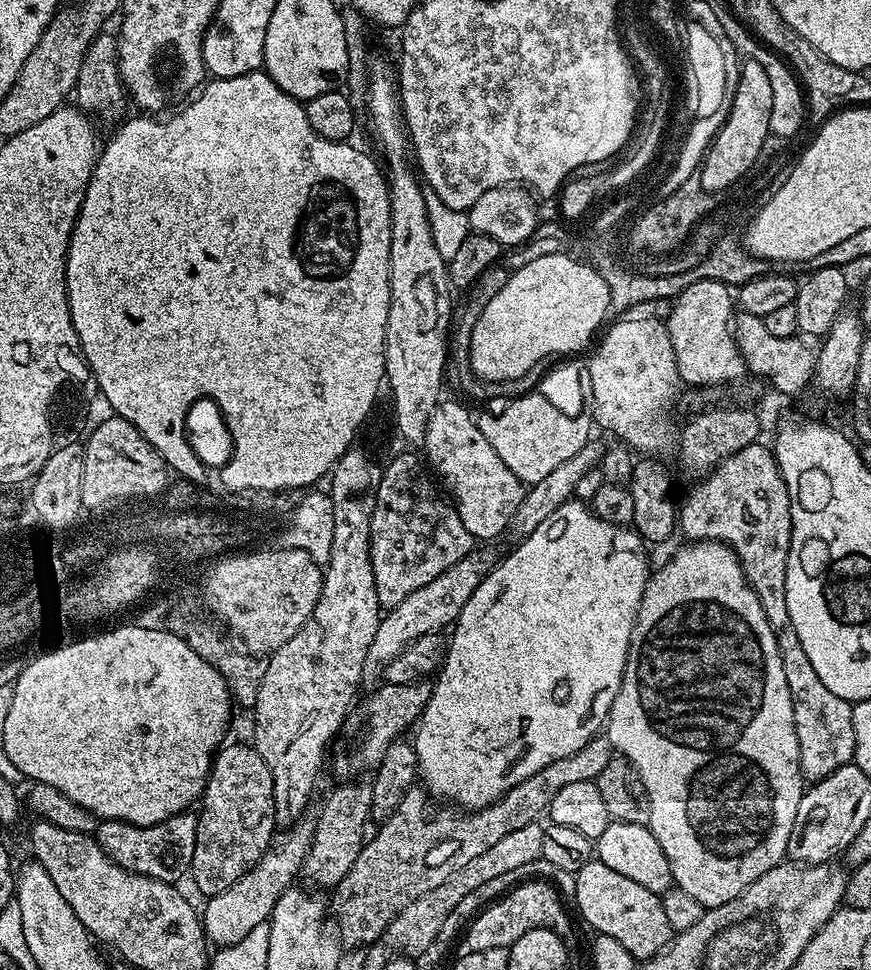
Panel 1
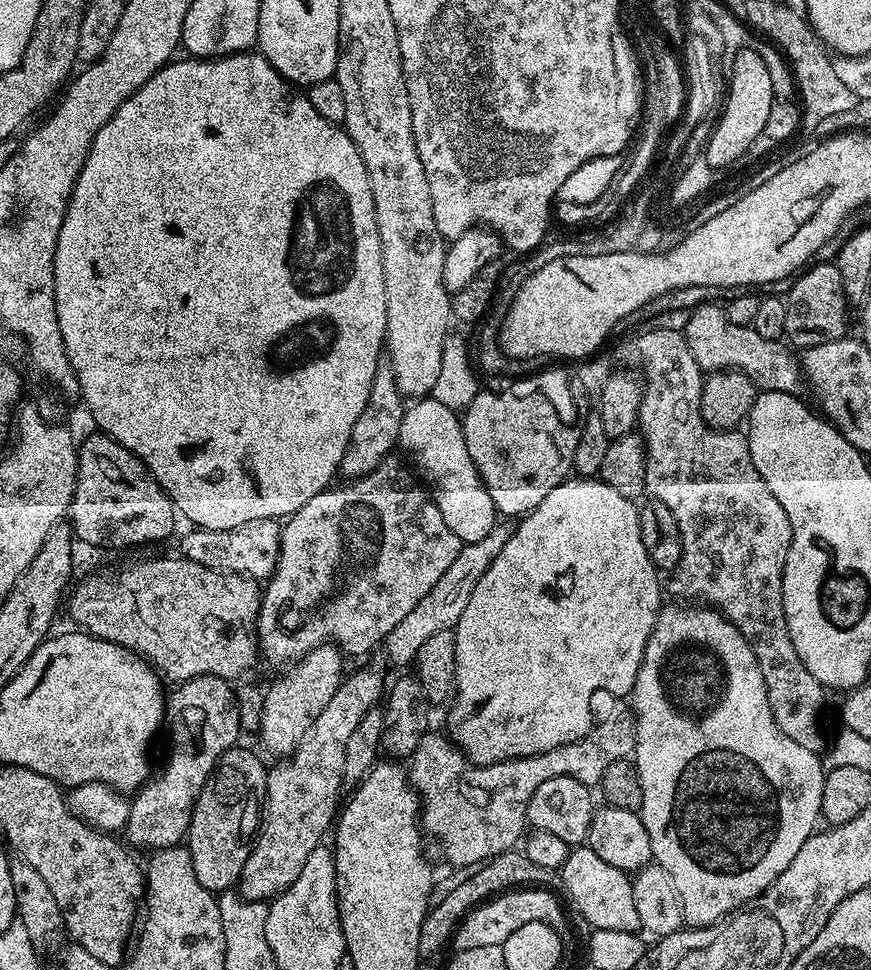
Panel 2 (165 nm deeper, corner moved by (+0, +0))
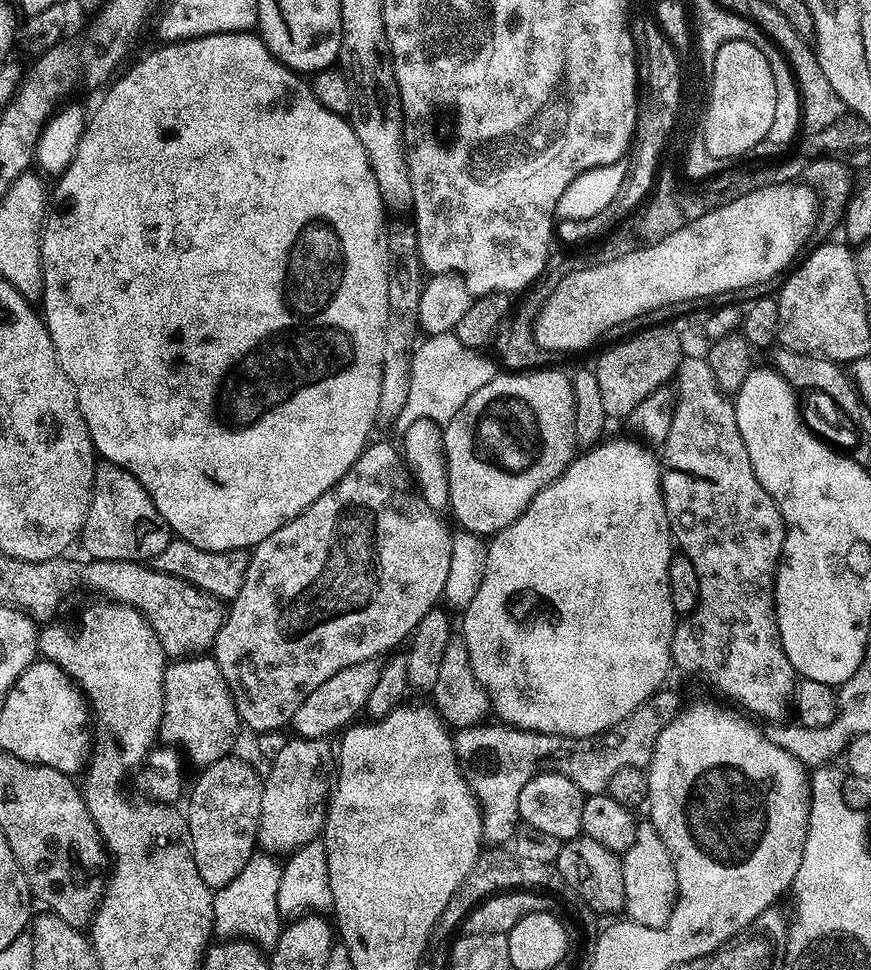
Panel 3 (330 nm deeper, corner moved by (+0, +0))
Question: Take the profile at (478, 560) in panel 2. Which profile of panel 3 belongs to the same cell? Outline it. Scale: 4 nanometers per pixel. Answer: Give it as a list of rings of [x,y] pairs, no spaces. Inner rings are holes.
[[[379,659],[367,660],[354,666],[346,666],[346,670],[338,670],[334,678],[326,678],[326,682],[322,682],[322,686],[318,686],[318,690],[314,690],[314,694],[310,694],[310,698],[306,698],[302,706],[298,706],[292,716],[291,731],[296,731],[293,733],[305,740],[321,740],[331,737],[331,732],[339,733],[349,727],[363,713],[366,698],[370,698],[374,691],[381,667]]]

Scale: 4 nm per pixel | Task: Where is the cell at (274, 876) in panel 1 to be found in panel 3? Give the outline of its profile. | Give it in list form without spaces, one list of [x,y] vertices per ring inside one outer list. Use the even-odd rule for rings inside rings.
[[[303,738],[289,739],[288,744],[279,751],[267,765],[268,776],[263,777],[262,810],[260,825],[256,831],[259,847],[265,853],[291,854],[297,852],[306,842],[317,839],[321,835],[324,818],[328,815],[328,798],[334,787],[334,748],[328,745],[327,739],[305,740]]]

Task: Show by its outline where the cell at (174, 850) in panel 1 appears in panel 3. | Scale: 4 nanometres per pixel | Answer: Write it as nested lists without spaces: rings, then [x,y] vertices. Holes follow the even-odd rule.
[[[201,654],[199,656],[194,656],[191,658],[176,658],[171,661],[165,667],[164,670],[164,713],[162,714],[162,722],[160,723],[160,735],[159,739],[161,741],[165,740],[168,744],[180,744],[179,751],[183,753],[185,757],[189,756],[194,763],[197,764],[197,769],[203,770],[211,766],[214,762],[218,762],[218,758],[229,755],[233,751],[232,748],[236,744],[236,735],[242,732],[242,725],[240,722],[240,715],[238,710],[234,706],[234,698],[230,694],[230,690],[226,686],[226,678],[222,678],[222,670],[218,670],[215,659],[211,655]]]

